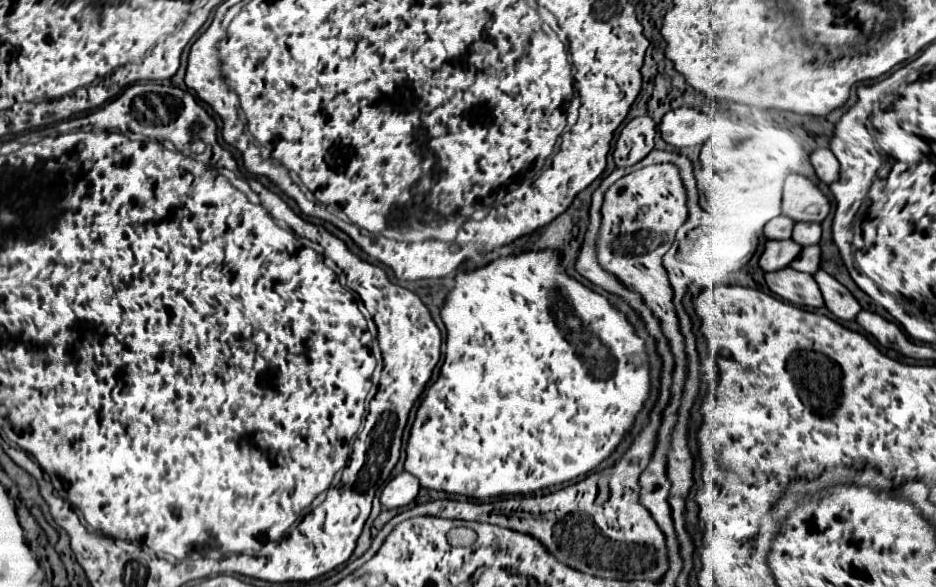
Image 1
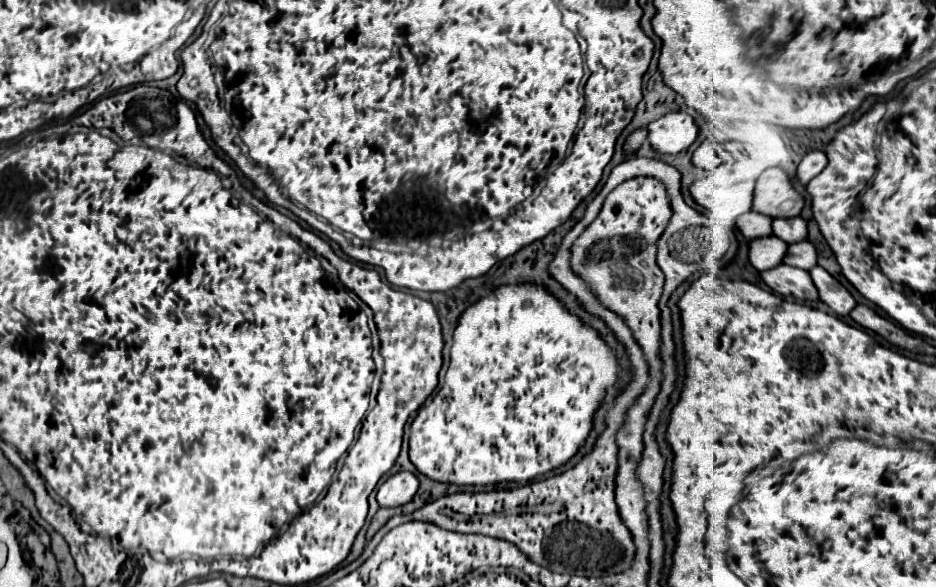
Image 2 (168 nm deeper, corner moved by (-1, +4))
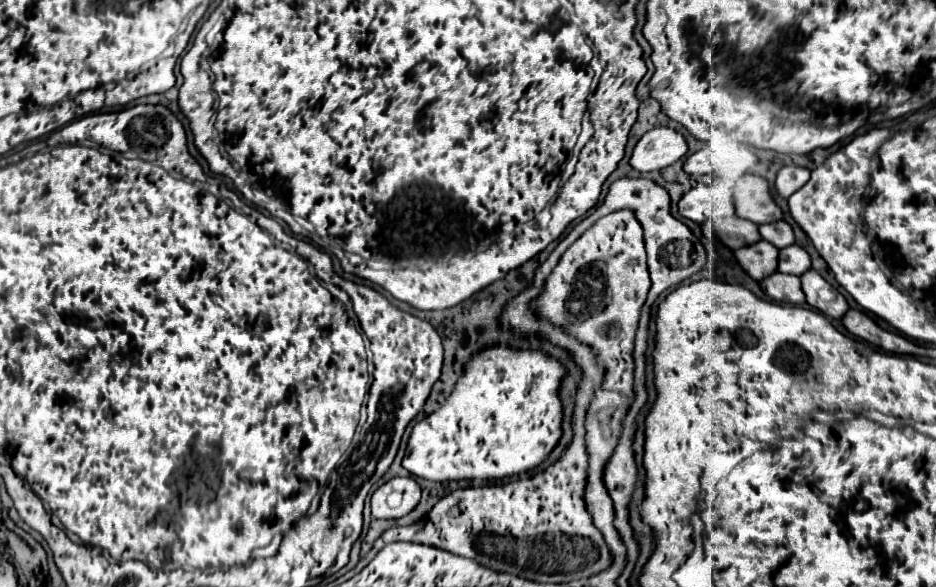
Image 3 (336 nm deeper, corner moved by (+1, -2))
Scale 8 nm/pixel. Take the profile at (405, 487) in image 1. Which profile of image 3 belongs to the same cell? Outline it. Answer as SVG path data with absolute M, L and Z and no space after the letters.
M392 478L372 494L374 518L402 518L420 502L420 486L414 478Z

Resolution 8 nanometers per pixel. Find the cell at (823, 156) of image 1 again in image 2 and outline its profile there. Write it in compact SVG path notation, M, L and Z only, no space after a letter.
M814 150L814 152L808 152L802 162L798 164L798 170L796 170L796 176L798 176L798 182L800 184L808 184L814 176L818 176L824 166L828 164L828 158L824 152L820 150Z

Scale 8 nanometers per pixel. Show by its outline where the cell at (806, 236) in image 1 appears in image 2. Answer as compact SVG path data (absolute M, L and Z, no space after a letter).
M796 216L796 218L776 218L772 220L772 232L774 236L778 236L780 240L784 240L786 244L794 244L794 242L800 242L808 236L808 230L806 230L806 222Z

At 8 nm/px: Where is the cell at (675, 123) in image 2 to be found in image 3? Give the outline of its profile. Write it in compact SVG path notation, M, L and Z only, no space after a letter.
M658 126L640 138L630 158L630 166L642 174L648 174L652 170L662 170L674 164L676 160L684 158L686 152L688 144L678 130L668 126Z

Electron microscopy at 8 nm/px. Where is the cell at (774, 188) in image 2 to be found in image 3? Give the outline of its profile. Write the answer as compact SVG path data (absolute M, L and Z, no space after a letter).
M746 174L738 180L734 188L734 206L740 218L746 218L758 226L782 220L782 210L770 194L768 180L762 176Z

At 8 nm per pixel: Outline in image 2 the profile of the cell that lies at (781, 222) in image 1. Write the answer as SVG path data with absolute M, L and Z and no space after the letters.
M746 212L736 220L736 226L740 234L748 240L760 238L760 236L750 236L750 234L772 234L772 218L756 212Z

